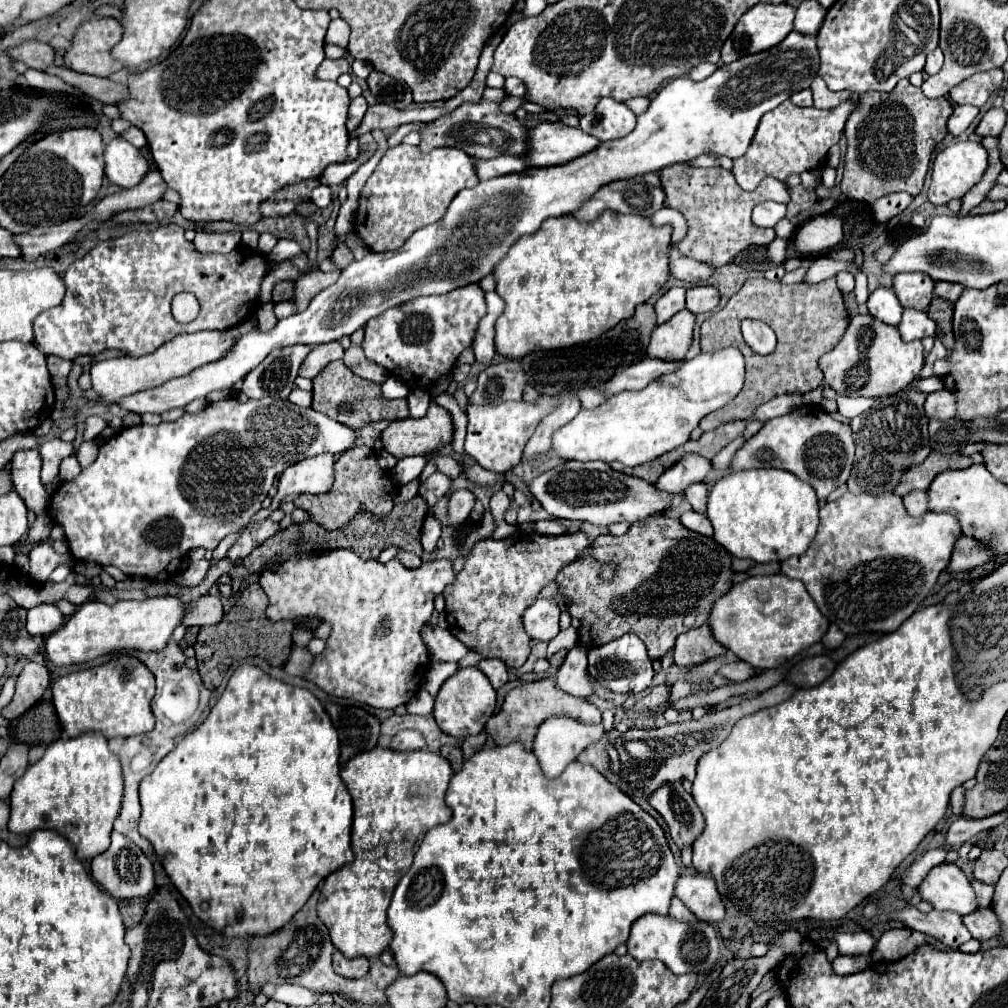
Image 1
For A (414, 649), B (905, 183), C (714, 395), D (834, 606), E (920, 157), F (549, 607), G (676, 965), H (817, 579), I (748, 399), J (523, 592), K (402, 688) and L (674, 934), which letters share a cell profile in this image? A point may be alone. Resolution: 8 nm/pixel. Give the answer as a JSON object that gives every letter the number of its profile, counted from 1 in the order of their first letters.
{"A":1,"B":2,"C":3,"D":4,"E":2,"F":5,"G":6,"H":4,"I":7,"J":8,"K":1,"L":6}

